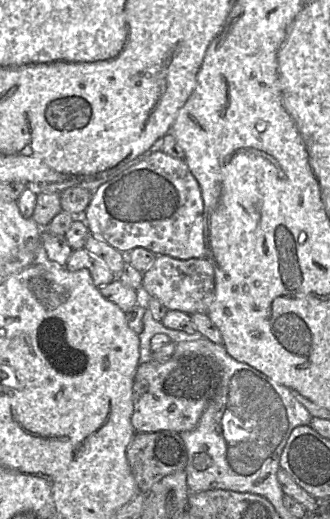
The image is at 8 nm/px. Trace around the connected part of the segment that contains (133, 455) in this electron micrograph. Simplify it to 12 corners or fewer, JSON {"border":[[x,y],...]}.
{"border":[[176,431],[135,433],[126,457],[139,490],[185,470]]}

